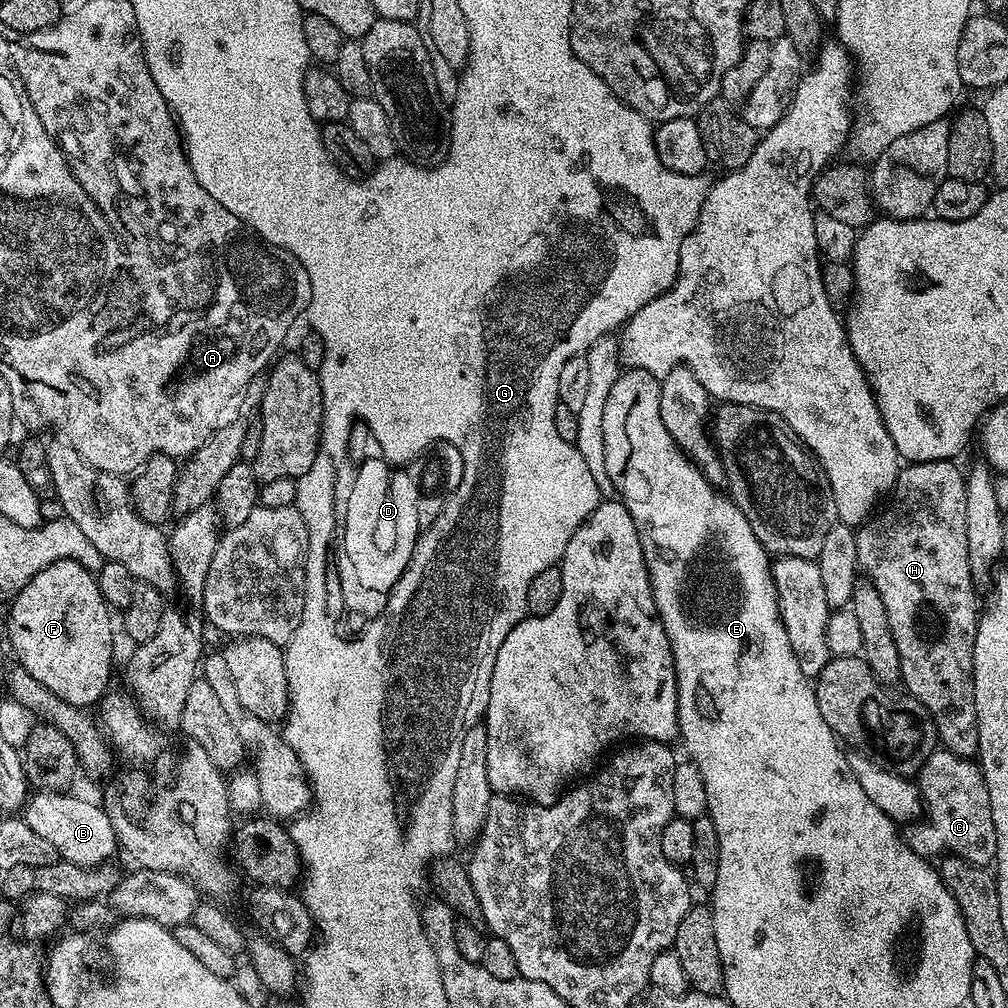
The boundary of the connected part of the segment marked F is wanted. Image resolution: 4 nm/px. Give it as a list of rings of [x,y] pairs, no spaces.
[[[59,560],[50,566],[46,566],[46,570],[34,574],[34,578],[30,578],[30,582],[26,582],[26,586],[15,593],[12,602],[12,609],[8,612],[8,640],[12,643],[17,658],[20,659],[17,660],[19,667],[26,669],[34,678],[38,678],[38,682],[42,682],[42,686],[46,686],[46,690],[50,690],[58,698],[62,698],[75,708],[88,710],[91,709],[91,704],[99,705],[109,691],[108,679],[112,676],[112,620],[108,617],[110,609],[98,590],[95,575],[86,571],[82,566],[78,566],[78,562]]]

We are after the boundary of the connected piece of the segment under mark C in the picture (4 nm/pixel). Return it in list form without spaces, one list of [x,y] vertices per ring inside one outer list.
[[[937,750],[921,766],[918,787],[928,821],[918,825],[910,839],[914,851],[925,858],[947,854],[971,864],[983,865],[984,852],[993,851],[994,833],[991,823],[986,822],[984,774],[979,763],[967,756],[955,756],[950,751]]]

